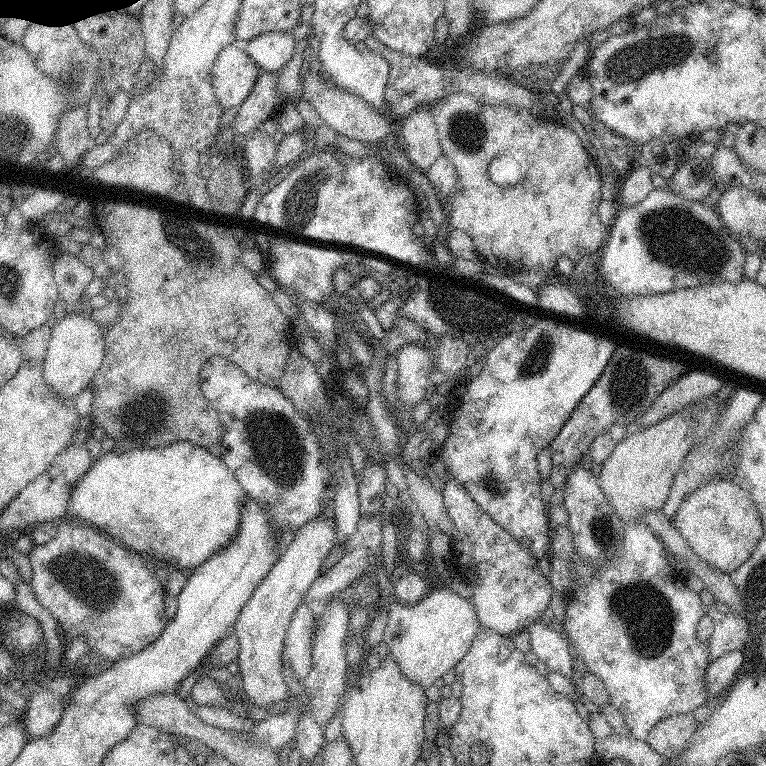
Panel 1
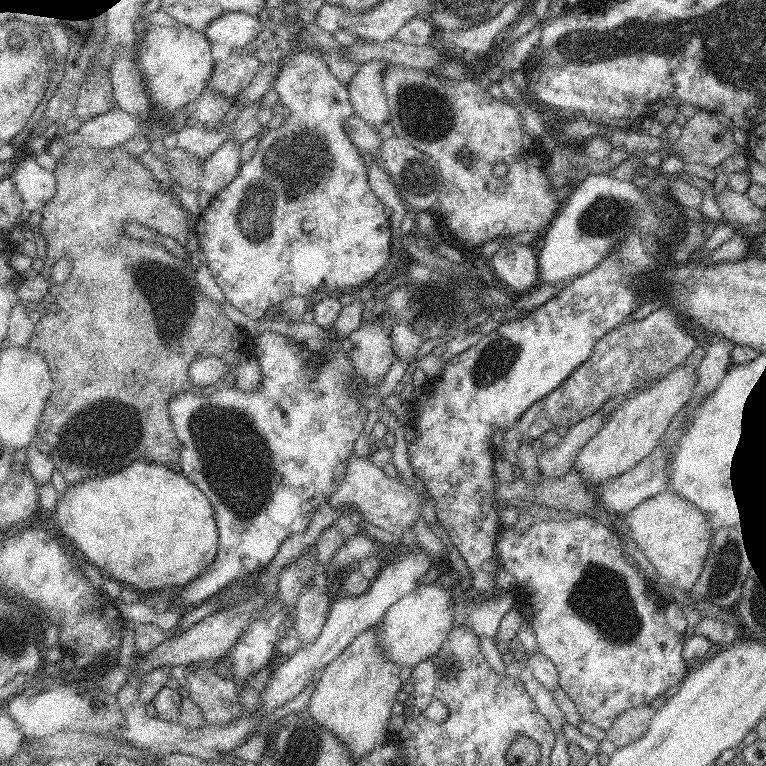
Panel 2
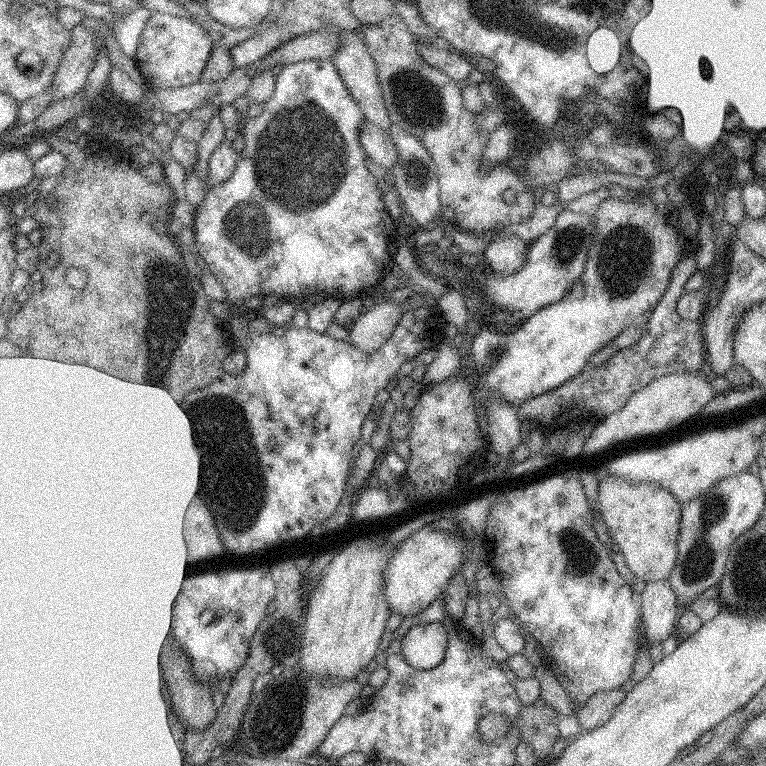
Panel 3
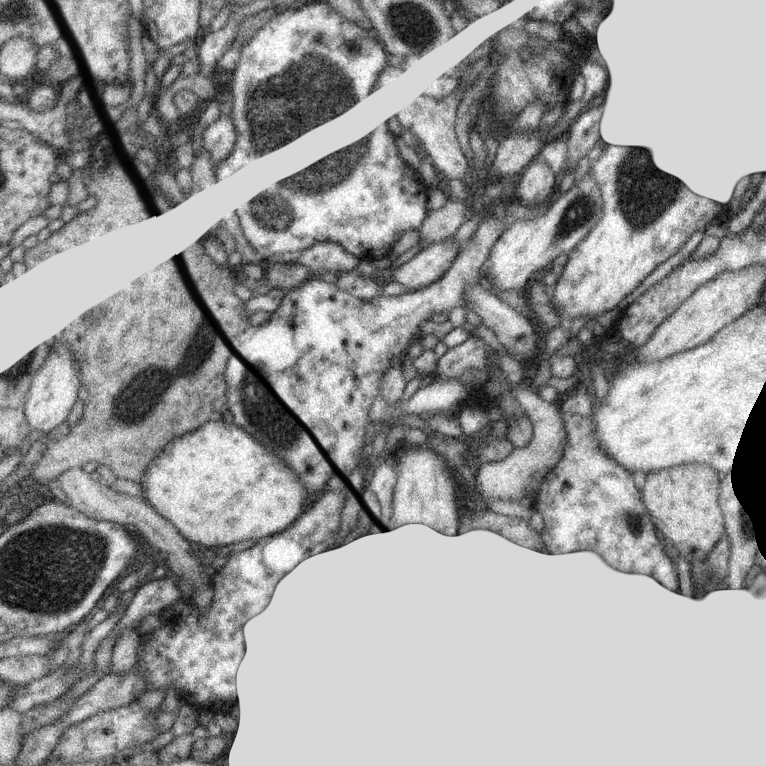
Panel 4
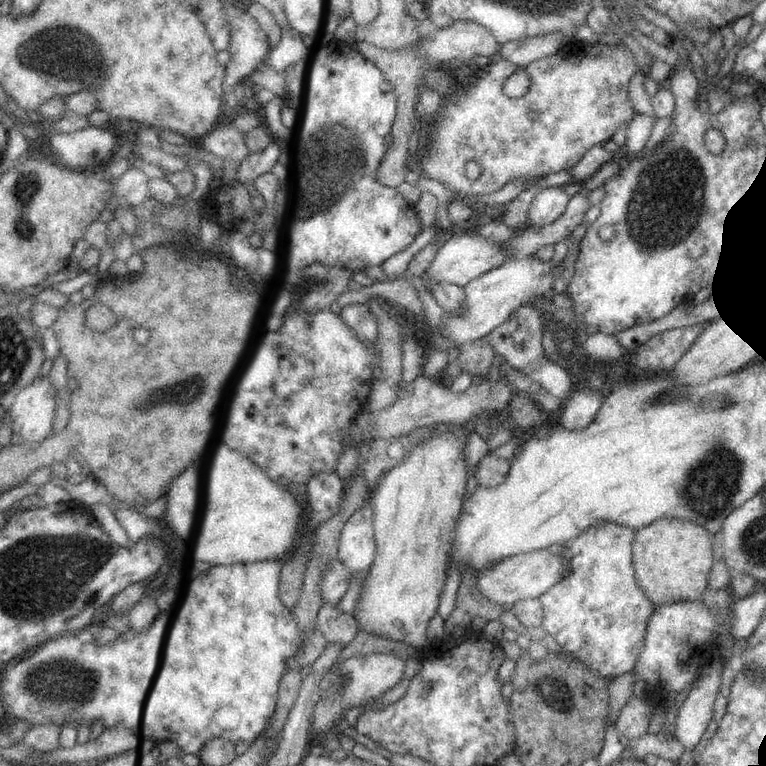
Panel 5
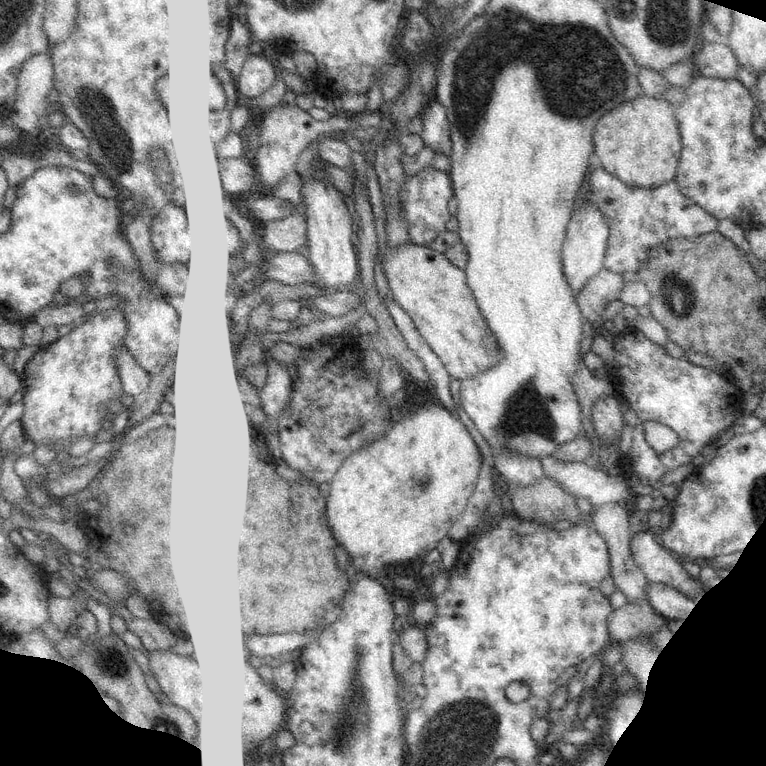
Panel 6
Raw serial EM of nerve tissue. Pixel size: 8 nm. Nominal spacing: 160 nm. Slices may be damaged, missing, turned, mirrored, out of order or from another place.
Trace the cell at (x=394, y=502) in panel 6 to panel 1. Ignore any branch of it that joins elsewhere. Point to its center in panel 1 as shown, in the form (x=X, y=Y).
(x=180, y=503)

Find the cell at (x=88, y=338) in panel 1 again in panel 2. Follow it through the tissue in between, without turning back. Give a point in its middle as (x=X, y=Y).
(x=21, y=382)

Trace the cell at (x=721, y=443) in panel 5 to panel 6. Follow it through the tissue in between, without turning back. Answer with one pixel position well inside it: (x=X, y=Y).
(x=525, y=80)

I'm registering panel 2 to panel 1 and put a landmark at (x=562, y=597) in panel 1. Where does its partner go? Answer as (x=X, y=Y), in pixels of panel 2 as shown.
(x=526, y=599)

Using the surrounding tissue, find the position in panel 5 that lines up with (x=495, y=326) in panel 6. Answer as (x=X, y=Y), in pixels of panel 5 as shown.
(x=436, y=525)

